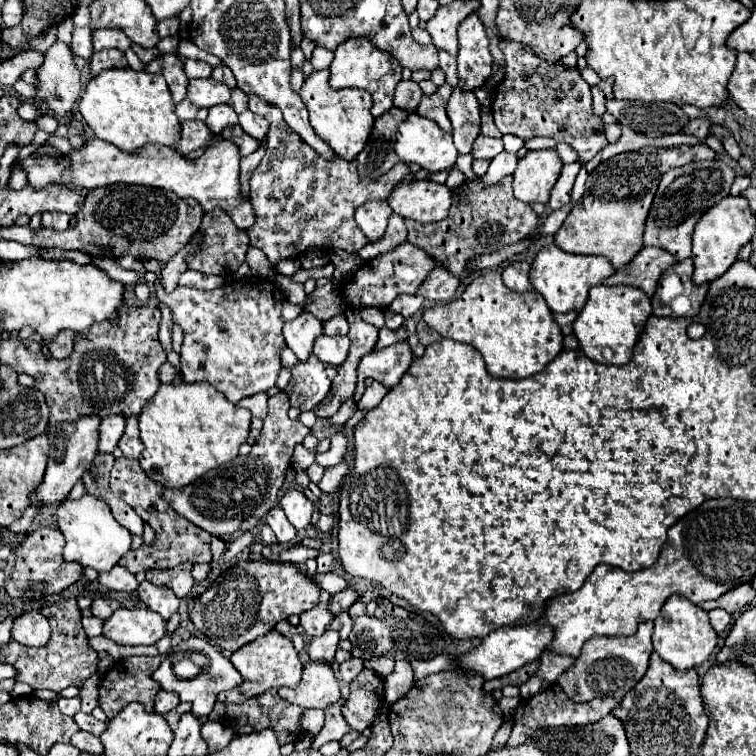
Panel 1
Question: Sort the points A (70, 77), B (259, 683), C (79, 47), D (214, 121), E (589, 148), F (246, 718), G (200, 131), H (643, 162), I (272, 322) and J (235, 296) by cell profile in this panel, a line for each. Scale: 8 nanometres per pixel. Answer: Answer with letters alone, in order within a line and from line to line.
A
B
C
D
E
F
G
H
I J

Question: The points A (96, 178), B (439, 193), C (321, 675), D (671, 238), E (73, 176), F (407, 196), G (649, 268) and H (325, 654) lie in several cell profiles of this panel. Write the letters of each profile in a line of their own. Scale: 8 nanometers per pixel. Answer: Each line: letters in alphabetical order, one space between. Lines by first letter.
A E
B F
C
D
G
H

